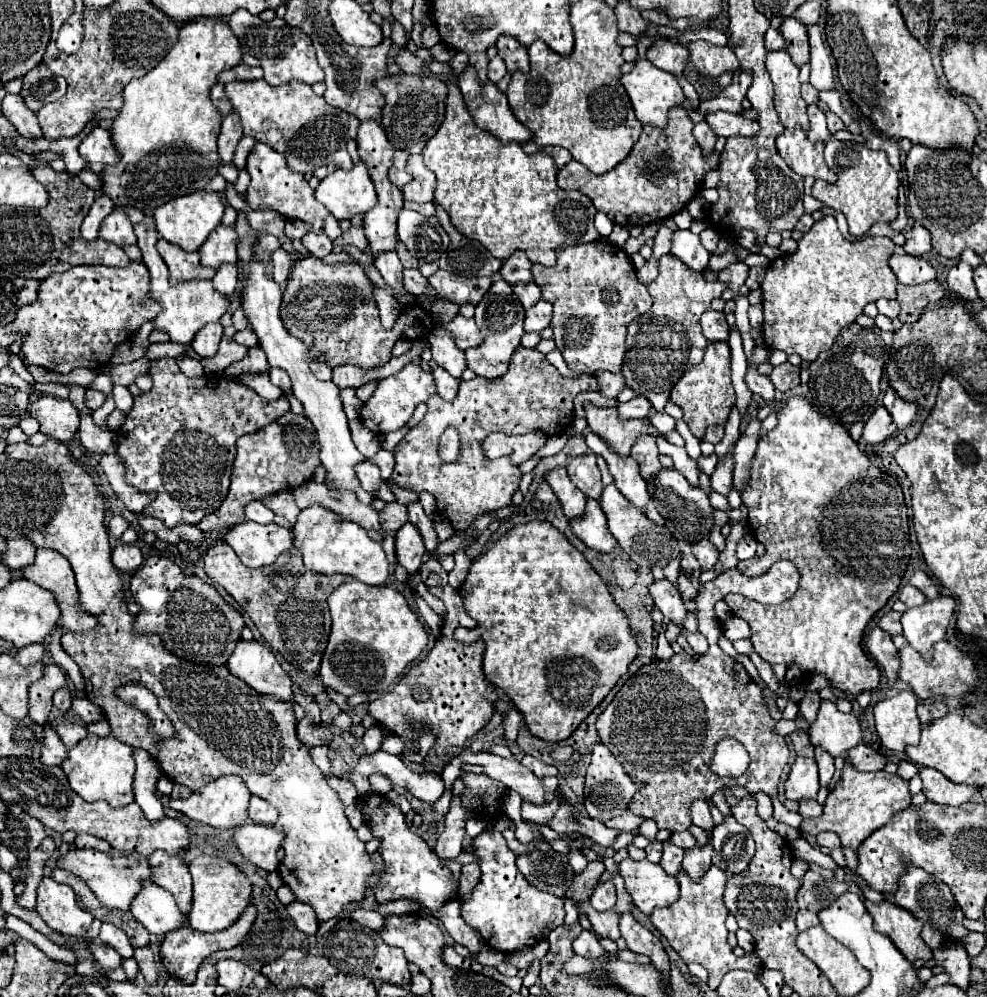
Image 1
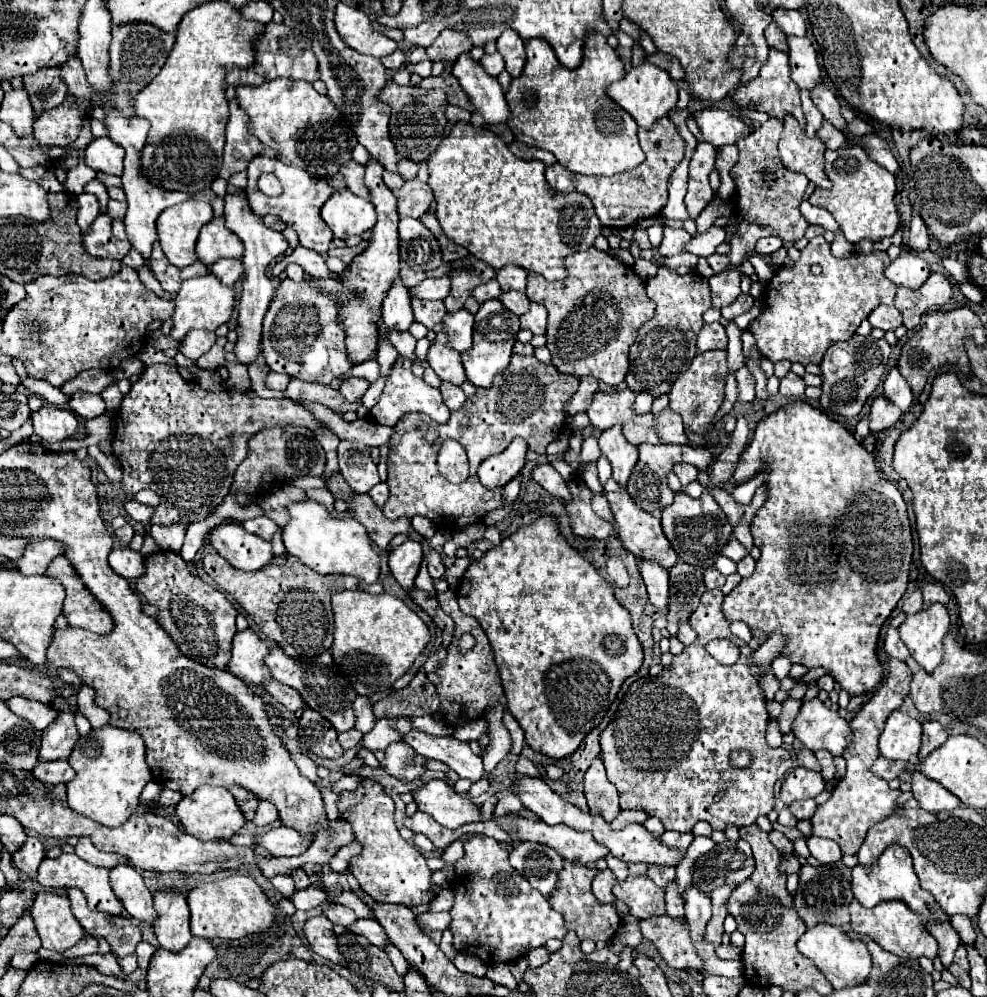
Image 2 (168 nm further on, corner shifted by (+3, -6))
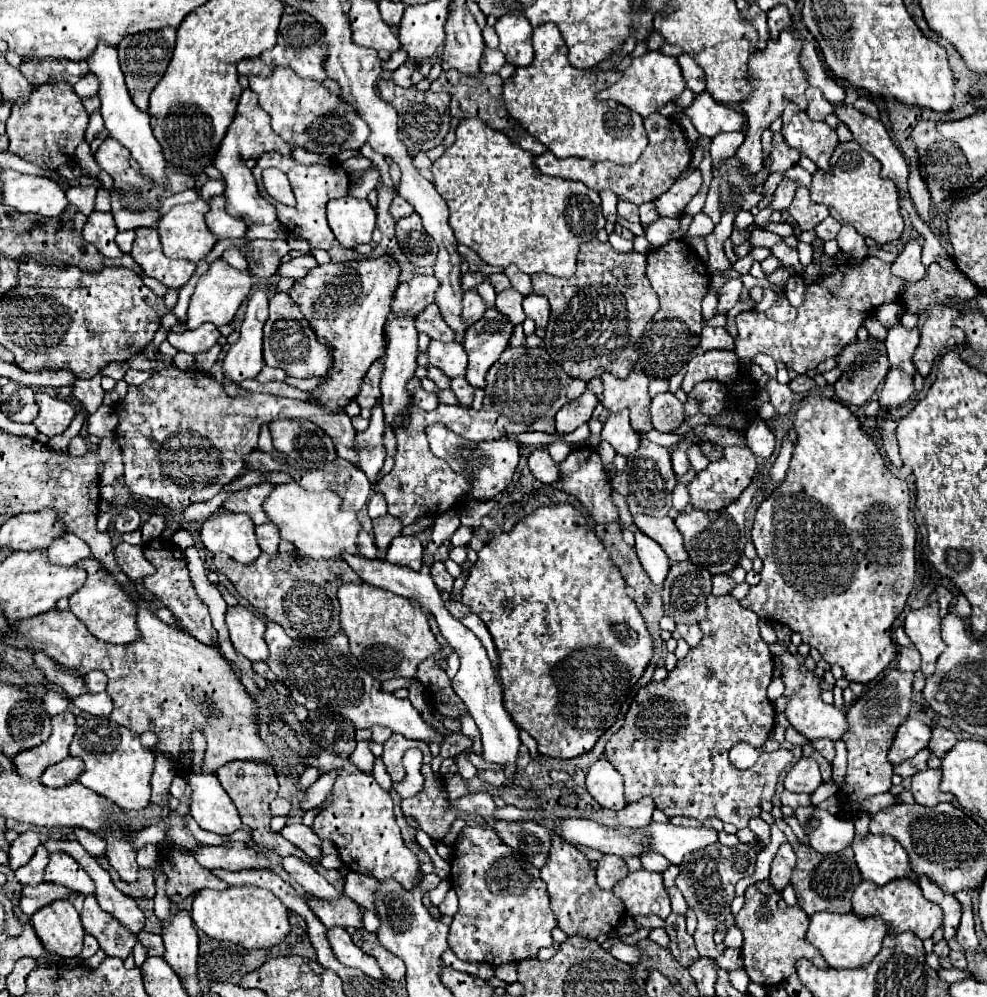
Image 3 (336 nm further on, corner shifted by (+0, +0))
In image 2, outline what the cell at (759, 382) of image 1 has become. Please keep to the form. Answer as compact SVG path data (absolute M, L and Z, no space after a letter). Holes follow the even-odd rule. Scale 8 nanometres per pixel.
M722 271L710 277L710 291L712 291L712 307L724 307L736 301L740 295L740 271Z

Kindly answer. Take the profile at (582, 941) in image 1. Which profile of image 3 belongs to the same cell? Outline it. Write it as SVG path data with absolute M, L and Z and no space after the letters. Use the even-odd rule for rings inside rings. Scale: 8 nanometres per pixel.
M617 943L609 949L609 953L619 959L619 961L625 961L629 965L635 965L639 963L639 949L633 947L633 945L627 945L627 943Z

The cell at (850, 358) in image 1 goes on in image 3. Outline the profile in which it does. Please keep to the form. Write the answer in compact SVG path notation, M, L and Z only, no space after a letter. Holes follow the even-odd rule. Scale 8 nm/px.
M867 337L865 341L853 341L853 343L845 345L845 349L839 353L837 367L843 371L841 377L837 379L837 383L833 385L837 399L843 405L861 407L861 405L865 405L871 399L871 395L875 393L875 389L879 387L879 383L885 379L885 375L889 371L885 343L875 339L875 337Z

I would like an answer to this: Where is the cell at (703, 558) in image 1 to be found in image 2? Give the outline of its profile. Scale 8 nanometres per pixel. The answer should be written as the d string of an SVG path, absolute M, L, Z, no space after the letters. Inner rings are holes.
M710 567L710 569L706 569L706 573L704 573L704 581L706 581L706 589L712 591L712 589L722 587L722 585L726 583L726 577L724 577L718 569Z

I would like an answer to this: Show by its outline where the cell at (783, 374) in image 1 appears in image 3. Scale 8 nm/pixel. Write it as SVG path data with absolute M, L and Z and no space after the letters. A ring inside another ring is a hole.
M799 375L797 379L789 381L789 389L793 393L805 393L805 391L809 391L813 387L815 387L815 381L811 377L807 377L807 375Z

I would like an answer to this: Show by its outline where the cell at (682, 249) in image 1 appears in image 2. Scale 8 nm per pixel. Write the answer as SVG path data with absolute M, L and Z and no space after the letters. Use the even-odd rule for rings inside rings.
M664 225L664 237L662 237L662 243L660 243L658 251L664 257L672 257L676 253L682 253L684 245L688 241L690 241L690 235L684 229L672 229L672 227Z

